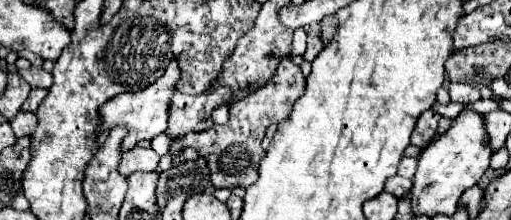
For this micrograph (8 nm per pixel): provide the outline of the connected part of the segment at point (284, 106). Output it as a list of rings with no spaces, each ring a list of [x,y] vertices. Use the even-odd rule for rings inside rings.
[[[283,59],[275,77],[271,77],[271,81],[265,87],[235,101],[229,107],[229,121],[225,125],[213,125],[207,131],[187,133],[185,137],[175,139],[173,143],[193,147],[201,157],[209,161],[211,183],[215,189],[249,187],[257,179],[259,161],[265,157],[261,141],[265,137],[267,127],[271,123],[281,123],[289,117],[293,103],[303,95],[303,85],[305,85],[305,75],[301,73],[299,65],[295,65],[291,59]]]

